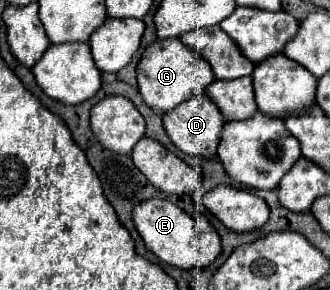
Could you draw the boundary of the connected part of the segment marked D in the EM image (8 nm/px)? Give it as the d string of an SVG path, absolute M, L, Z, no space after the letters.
M206 93L194 95L194 99L186 99L186 103L180 103L178 107L174 107L174 111L168 111L166 115L162 115L162 121L168 137L180 151L186 151L190 155L200 155L206 159L216 155L220 131L224 127L224 117L218 111L218 107L208 99Z

